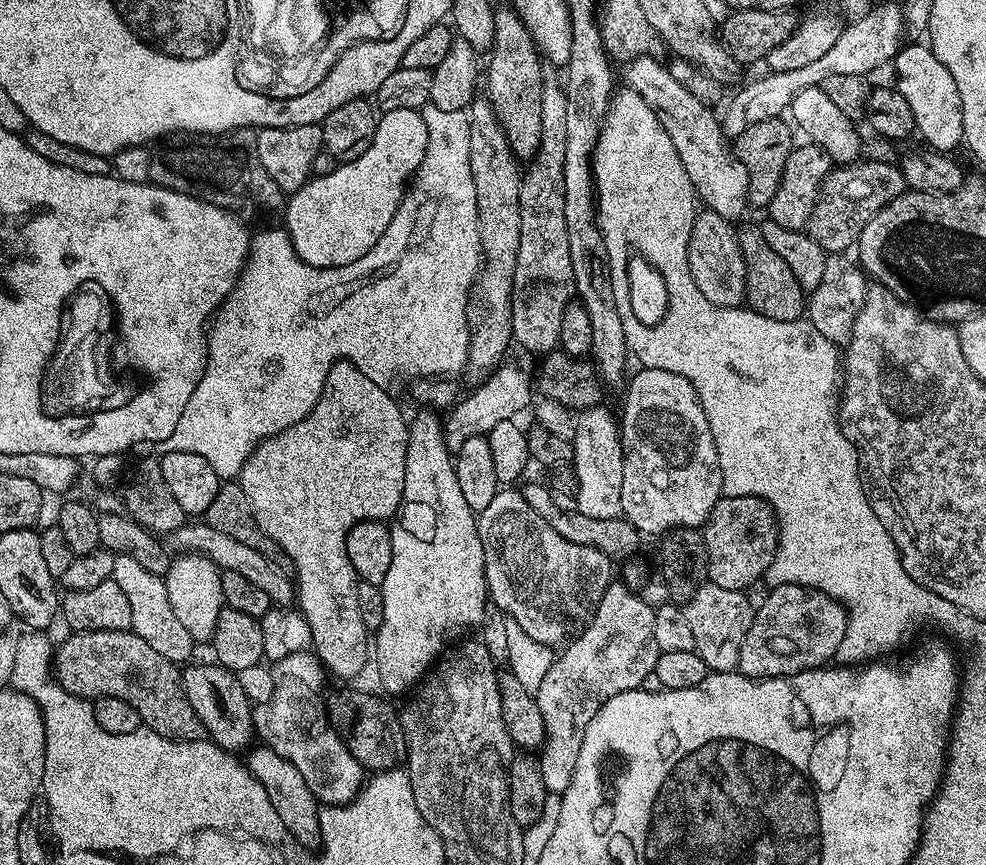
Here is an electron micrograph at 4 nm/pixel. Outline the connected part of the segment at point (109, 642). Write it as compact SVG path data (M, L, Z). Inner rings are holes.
M98 630L97 632L72 632L64 645L59 645L54 656L54 676L62 687L70 694L95 702L100 696L122 698L134 706L140 715L143 727L156 731L162 738L172 740L203 740L206 733L202 726L202 718L194 714L194 706L184 693L182 672L162 654L157 654L143 638L138 638L134 631Z

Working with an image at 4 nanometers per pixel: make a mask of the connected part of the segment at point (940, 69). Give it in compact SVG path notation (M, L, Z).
M908 42L901 47L894 61L896 67L896 91L906 98L910 114L914 114L915 131L925 145L945 154L955 153L956 147L964 144L964 123L962 122L962 98L950 70L938 62L931 47L924 42Z

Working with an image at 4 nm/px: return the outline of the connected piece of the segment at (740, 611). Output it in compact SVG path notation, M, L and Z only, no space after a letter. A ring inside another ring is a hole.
M705 582L683 605L686 623L694 633L695 652L712 672L731 672L740 663L742 642L746 642L746 630L750 630L754 615L754 604L746 597L744 592Z

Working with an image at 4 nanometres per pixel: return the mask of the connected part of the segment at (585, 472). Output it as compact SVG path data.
M604 407L585 408L581 411L576 416L576 433L571 440L571 463L575 464L578 474L574 508L575 511L586 514L586 518L614 518L622 513L624 447L620 441L617 417L612 417L611 410Z

